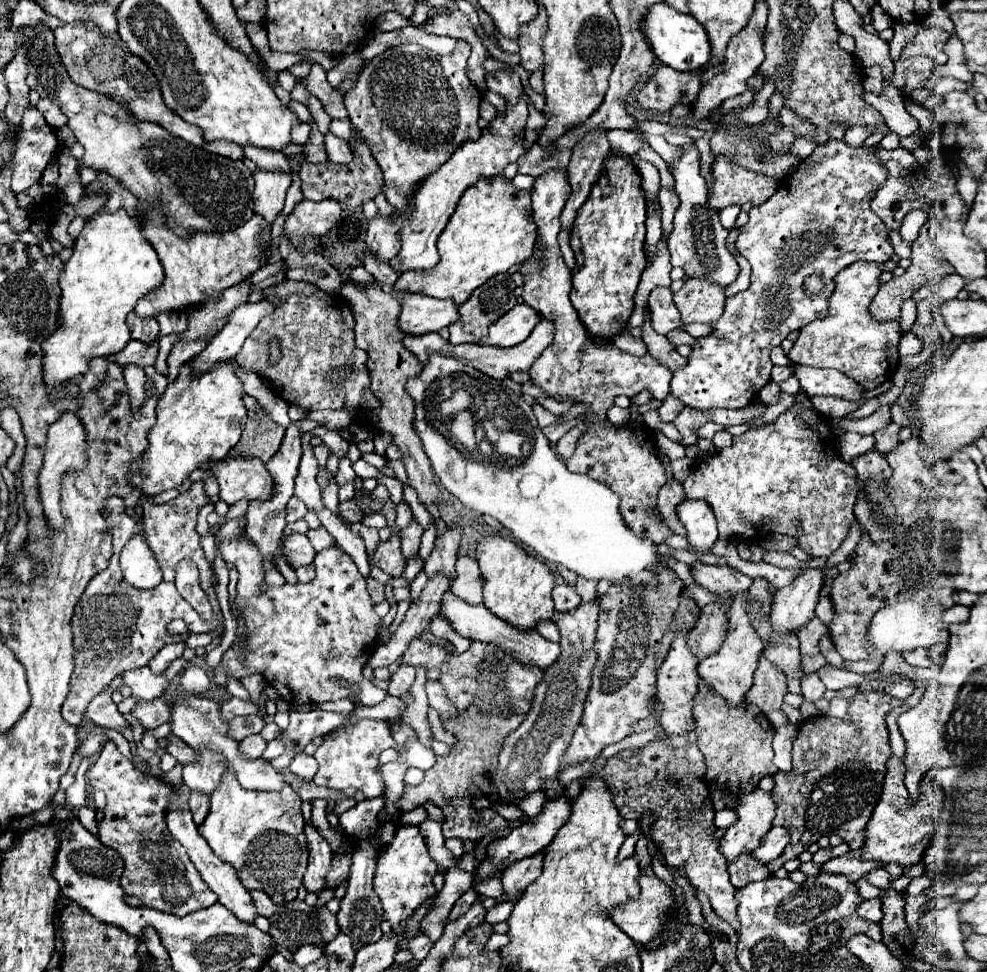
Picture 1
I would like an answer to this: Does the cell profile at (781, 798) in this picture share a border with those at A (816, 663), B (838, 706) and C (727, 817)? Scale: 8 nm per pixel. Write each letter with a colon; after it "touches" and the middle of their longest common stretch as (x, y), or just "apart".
A: apart
B: touches (840, 717)
C: apart

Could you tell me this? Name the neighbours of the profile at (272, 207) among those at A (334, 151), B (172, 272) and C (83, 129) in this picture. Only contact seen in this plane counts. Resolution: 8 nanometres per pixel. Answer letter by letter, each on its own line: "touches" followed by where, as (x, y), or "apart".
A: apart
B: touches (262, 216)
C: touches (252, 192)

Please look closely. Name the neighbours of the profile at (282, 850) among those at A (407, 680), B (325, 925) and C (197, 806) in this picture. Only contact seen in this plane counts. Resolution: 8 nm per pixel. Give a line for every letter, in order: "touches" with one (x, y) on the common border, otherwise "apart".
A: apart
B: apart
C: touches (207, 813)

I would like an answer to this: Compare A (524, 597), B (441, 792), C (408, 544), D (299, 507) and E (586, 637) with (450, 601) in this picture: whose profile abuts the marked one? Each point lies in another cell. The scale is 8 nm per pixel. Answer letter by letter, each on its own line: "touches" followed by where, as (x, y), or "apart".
A: touches (505, 620)
B: touches (509, 653)
C: apart
D: apart
E: touches (557, 656)

